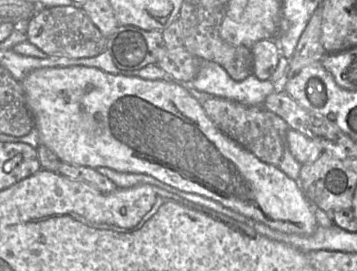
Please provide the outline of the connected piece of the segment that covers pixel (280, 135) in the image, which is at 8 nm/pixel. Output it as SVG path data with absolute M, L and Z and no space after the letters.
M219 97L201 102L213 124L225 135L250 151L264 163L278 166L287 150L286 134L290 130L286 122L260 106L248 106Z

